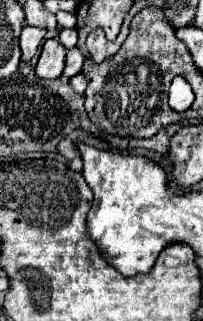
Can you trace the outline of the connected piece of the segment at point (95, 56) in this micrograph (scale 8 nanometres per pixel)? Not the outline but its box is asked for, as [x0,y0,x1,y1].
[87,19,129,63]

